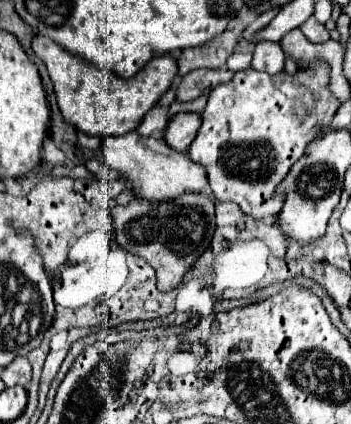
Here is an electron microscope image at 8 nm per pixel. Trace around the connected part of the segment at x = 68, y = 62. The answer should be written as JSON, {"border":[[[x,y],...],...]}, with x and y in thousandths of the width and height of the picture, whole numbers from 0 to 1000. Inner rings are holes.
{"border":[[[105,83],[94,92],[94,120],[117,134],[140,167],[185,290],[265,323],[339,323],[385,309],[407,271],[425,262],[430,248],[447,248],[447,238],[459,233],[459,224],[476,219],[504,177],[504,149],[487,130],[453,130],[430,139],[373,186],[339,186],[322,172],[299,172],[242,149],[236,139],[208,134],[202,125],[179,120],[157,97],[123,83]]]}

